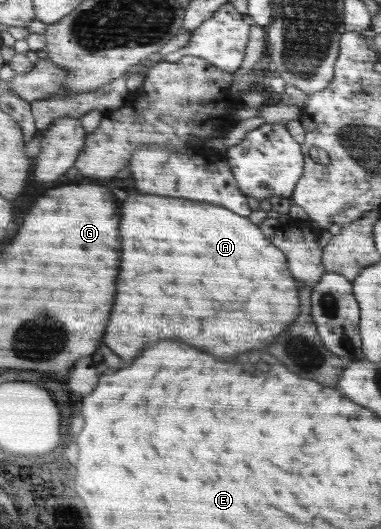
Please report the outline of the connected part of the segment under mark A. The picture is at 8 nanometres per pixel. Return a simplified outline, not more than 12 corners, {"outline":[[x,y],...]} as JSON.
{"outline":[[123,204],[105,344],[217,358],[299,316],[285,254],[249,218]]}

